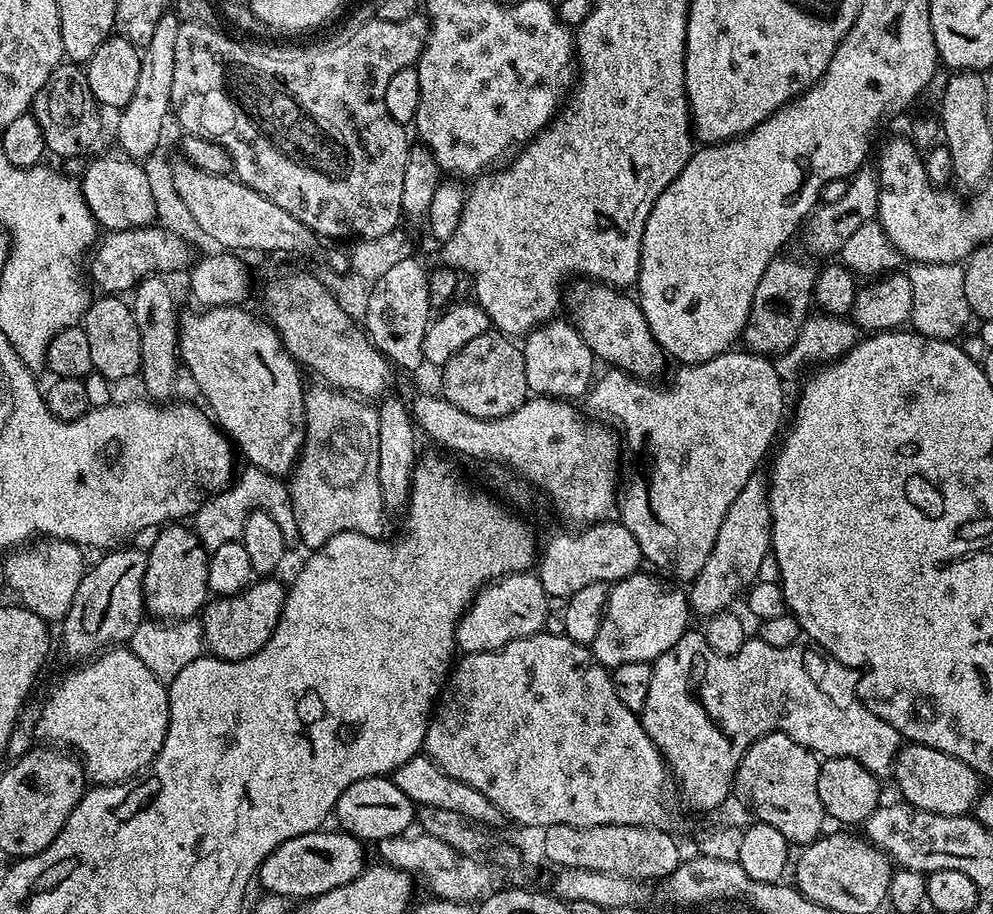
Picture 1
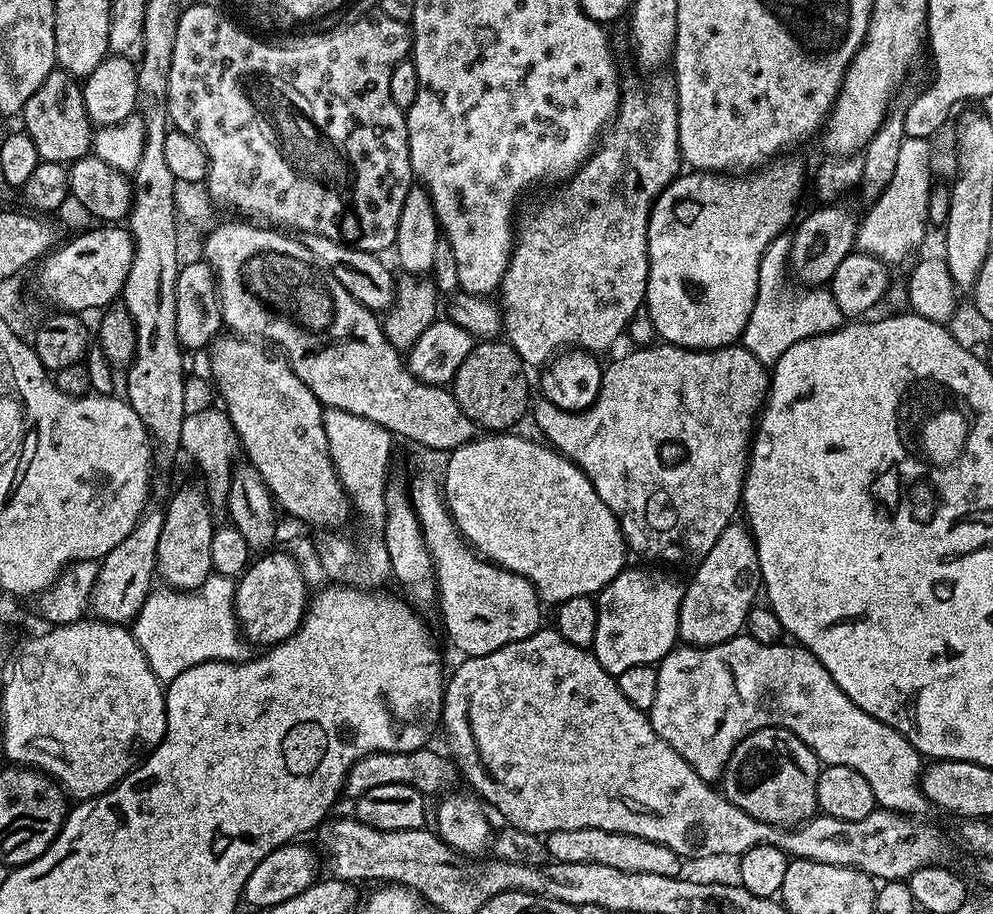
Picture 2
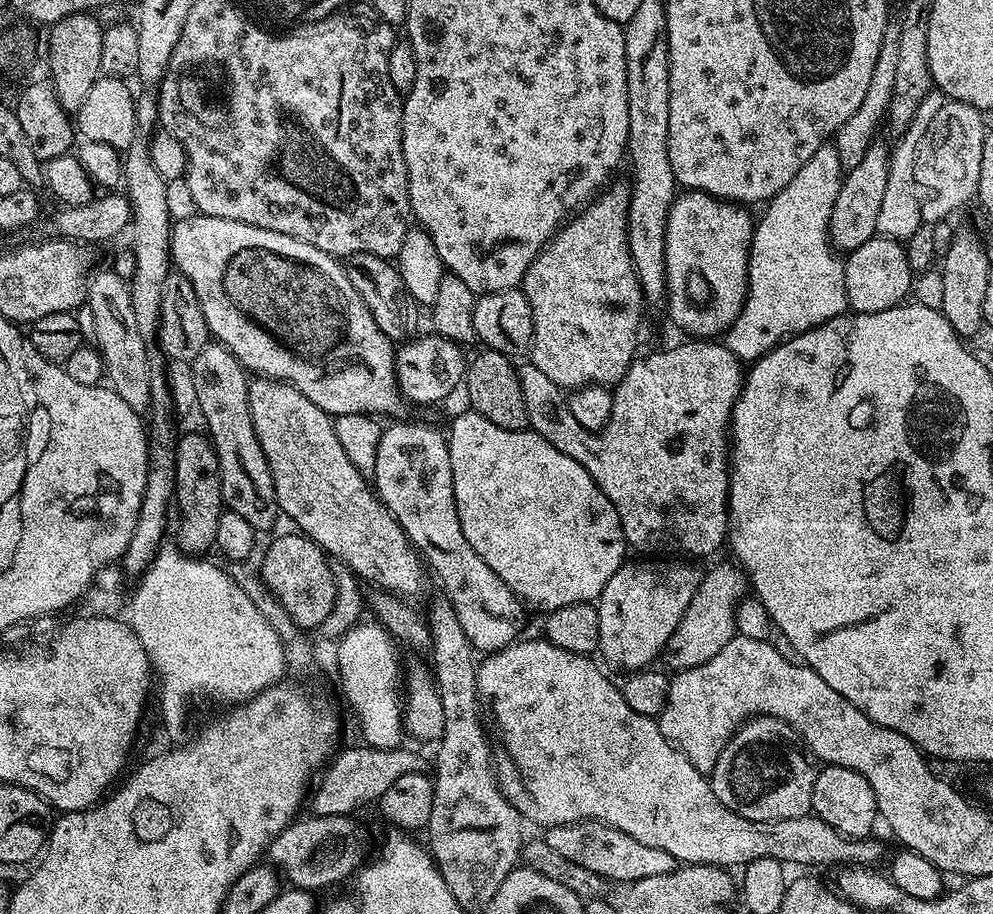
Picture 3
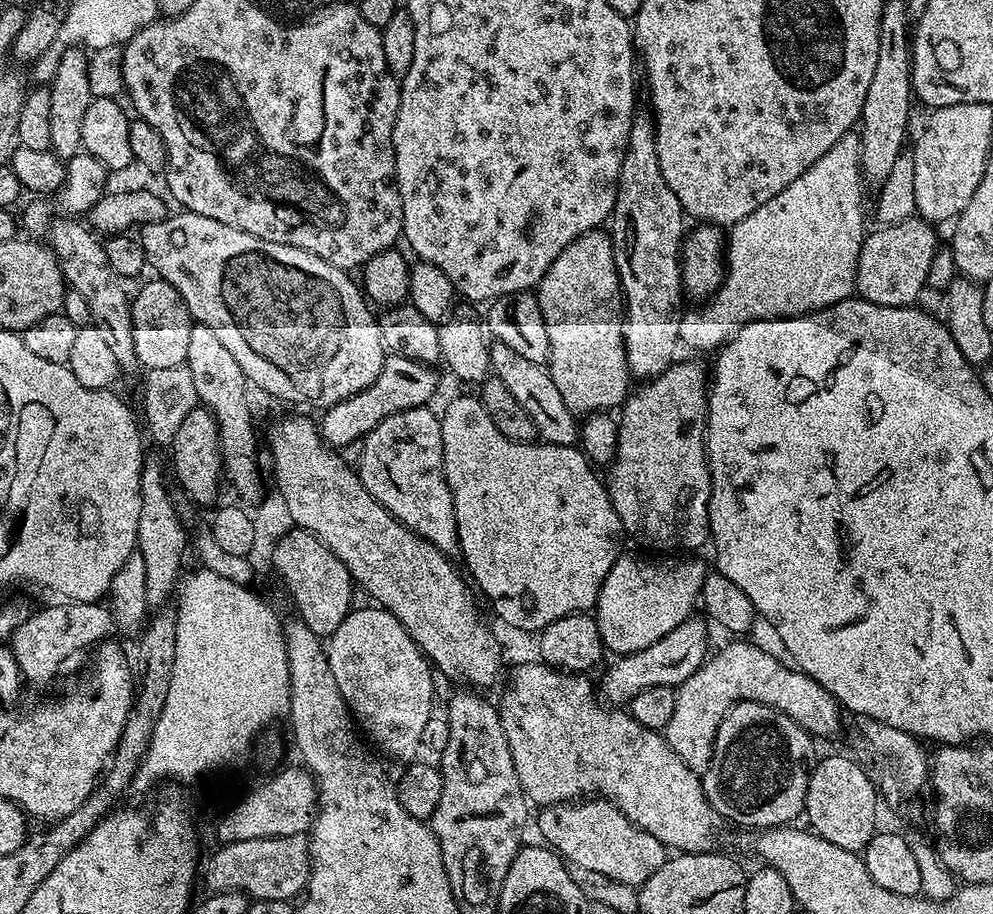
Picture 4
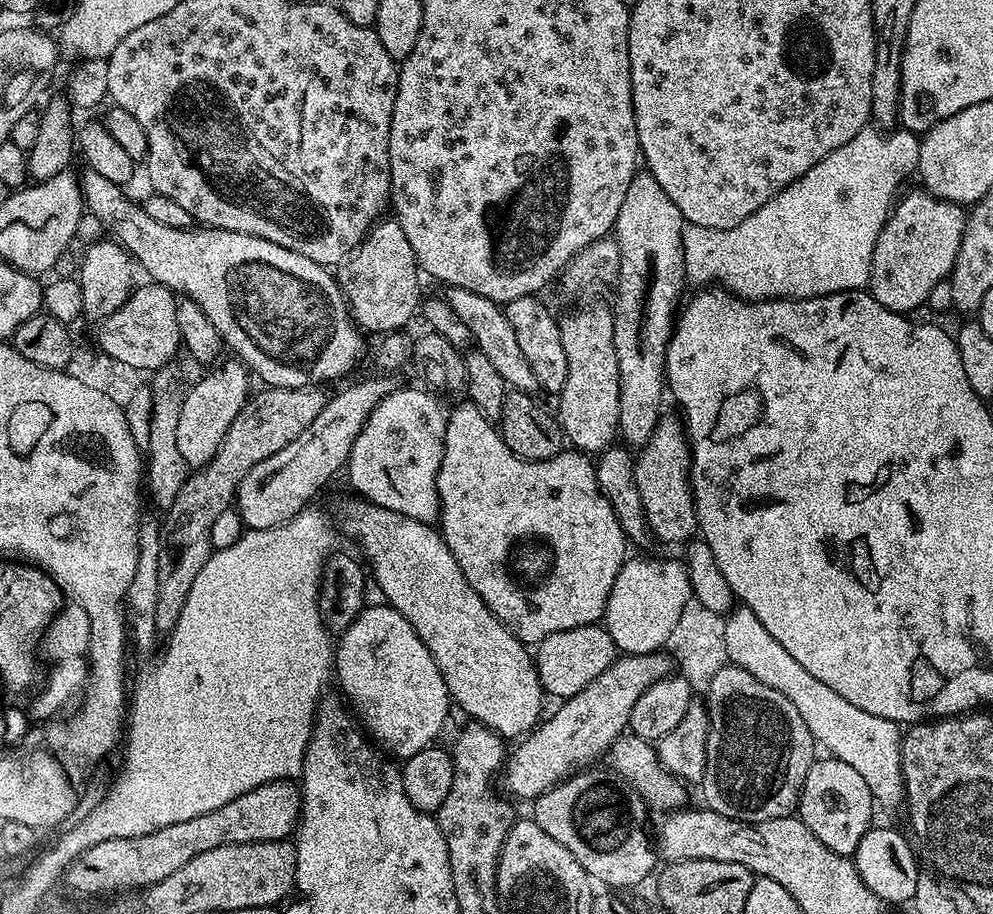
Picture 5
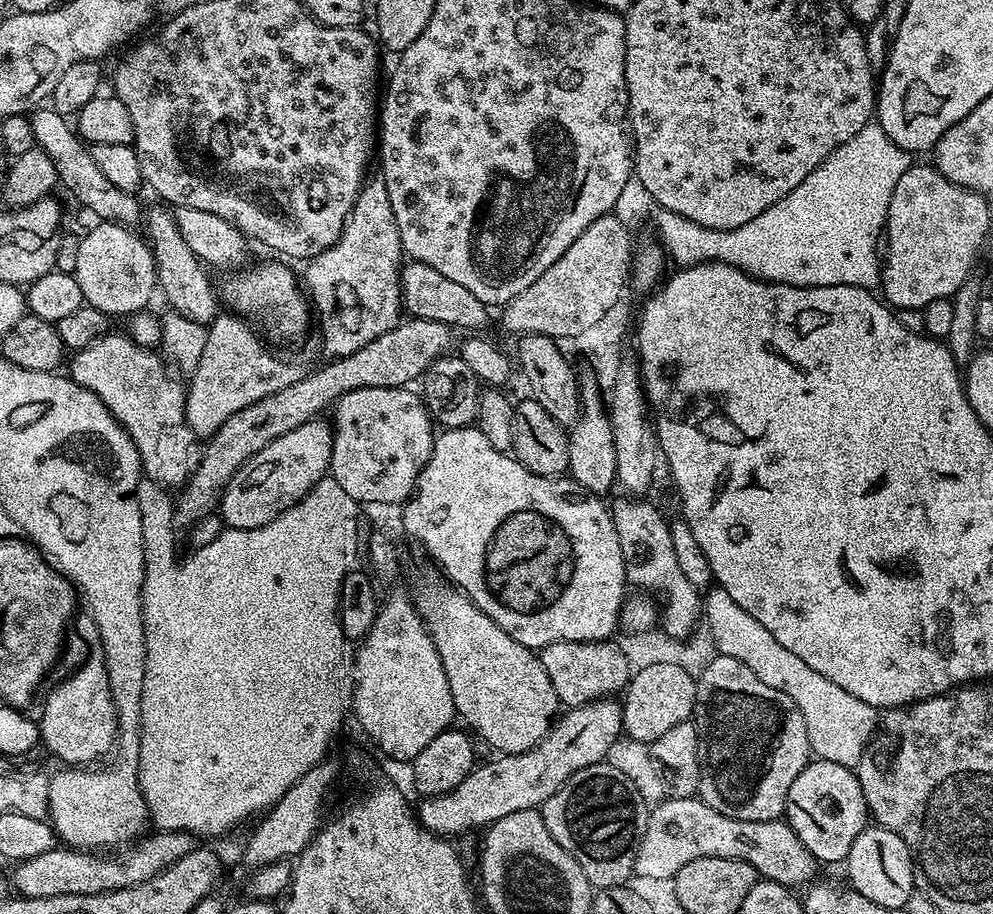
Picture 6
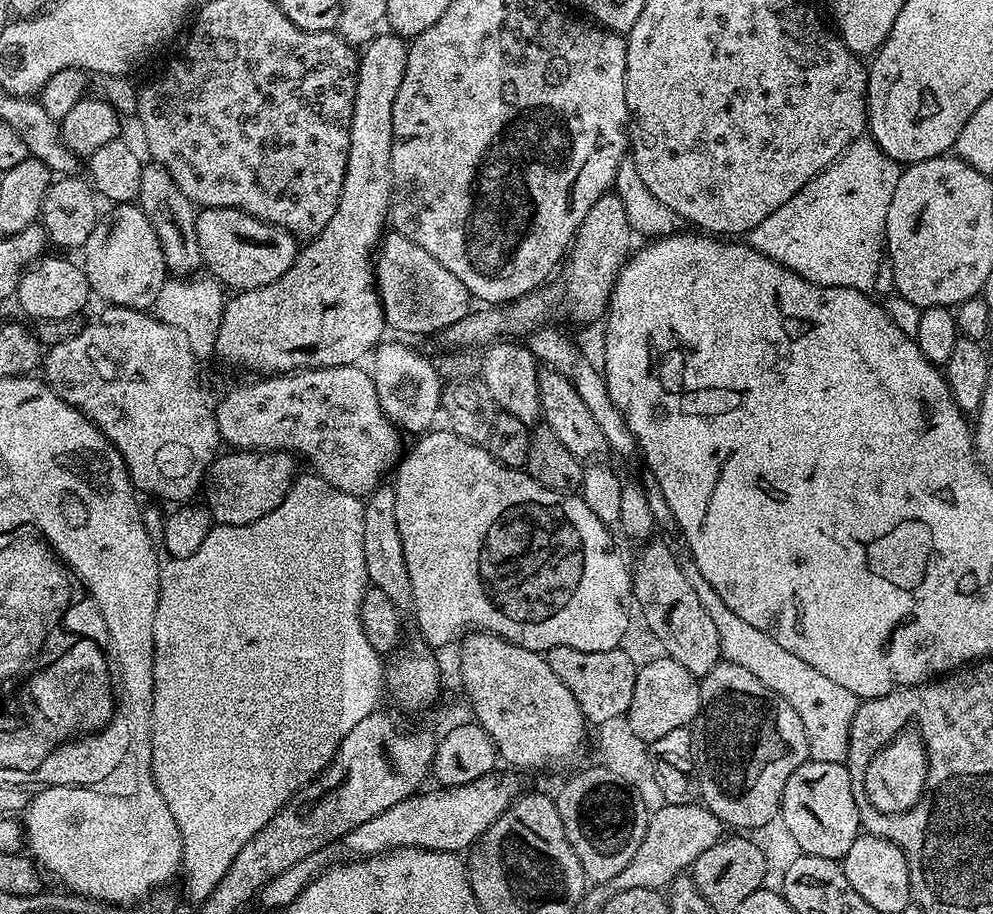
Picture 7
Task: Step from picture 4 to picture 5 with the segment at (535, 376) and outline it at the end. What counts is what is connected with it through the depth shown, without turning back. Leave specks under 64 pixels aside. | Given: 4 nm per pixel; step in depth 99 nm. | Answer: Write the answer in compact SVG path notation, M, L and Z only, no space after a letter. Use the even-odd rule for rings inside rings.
M448 288L446 299L450 310L466 322L466 330L470 330L475 347L502 374L504 383L516 390L532 390L537 387L534 370L530 370L530 362L526 362L526 354L518 347L518 337L514 335L514 326L510 326L510 318L506 318L503 307L490 298L482 298L482 294L474 294L474 290Z

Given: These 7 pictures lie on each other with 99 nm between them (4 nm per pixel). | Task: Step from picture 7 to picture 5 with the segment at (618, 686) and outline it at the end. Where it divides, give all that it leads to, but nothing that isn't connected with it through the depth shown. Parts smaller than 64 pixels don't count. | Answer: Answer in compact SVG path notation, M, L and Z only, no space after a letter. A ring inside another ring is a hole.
M599 623L586 626L574 626L574 630L558 630L558 634L550 634L535 645L534 659L536 673L540 684L549 697L567 698L576 696L578 690L590 686L602 670L609 668L618 655L617 648L610 634Z

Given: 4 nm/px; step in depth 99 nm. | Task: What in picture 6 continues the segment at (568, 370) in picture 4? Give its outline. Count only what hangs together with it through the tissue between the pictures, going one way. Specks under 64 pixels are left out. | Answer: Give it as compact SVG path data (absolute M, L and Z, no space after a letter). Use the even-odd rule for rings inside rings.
M592 374L580 380L580 418L568 432L568 472L587 492L605 494L616 484L618 458L614 454L614 430L608 420L605 397Z

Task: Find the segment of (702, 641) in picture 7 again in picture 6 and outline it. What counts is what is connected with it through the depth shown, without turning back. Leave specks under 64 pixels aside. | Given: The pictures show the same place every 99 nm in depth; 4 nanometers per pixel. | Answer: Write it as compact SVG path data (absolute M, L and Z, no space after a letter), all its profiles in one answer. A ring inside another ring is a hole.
M623 498L624 500L616 500L611 501L610 504L610 511L612 514L612 521L614 522L614 530L618 530L618 546L622 546L622 558L624 559L624 569L626 570L626 574L628 575L628 584L634 586L637 584L637 589L643 590L645 593L648 594L655 594L657 592L660 595L658 597L659 603L662 607L659 609L658 612L658 624L661 629L664 630L666 635L672 636L674 639L684 640L687 639L692 633L692 627L696 624L697 620L701 617L702 614L702 596L701 593L698 591L697 588L694 586L690 586L690 582L686 582L686 574L682 574L682 570L678 567L678 558L674 554L674 542L670 539L670 534L672 533L672 526L671 523L666 519L664 521L664 516L662 513L659 512L658 509L655 508L652 504L647 504L649 501L644 498Z

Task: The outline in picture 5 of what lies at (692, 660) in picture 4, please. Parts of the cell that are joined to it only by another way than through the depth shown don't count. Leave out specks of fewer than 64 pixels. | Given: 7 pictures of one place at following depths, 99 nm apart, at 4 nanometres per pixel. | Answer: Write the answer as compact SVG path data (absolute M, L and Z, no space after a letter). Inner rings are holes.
M659 650L650 653L638 653L636 655L617 655L616 661L613 662L606 670L602 670L602 674L598 674L598 678L594 678L594 682L590 682L590 686L586 686L582 690L578 690L576 696L569 696L563 701L564 704L552 717L541 719L540 723L519 741L520 744L516 749L507 753L506 759L502 767L502 780L504 778L503 791L509 797L517 796L520 800L531 802L537 796L547 792L548 789L560 783L561 780L573 775L577 770L583 769L585 766L591 765L603 751L604 753L611 749L612 743L620 736L625 735L628 726L628 715L630 710L634 710L634 702L642 696L642 694L656 680L660 680L663 676L669 675L673 671L674 660L667 651Z

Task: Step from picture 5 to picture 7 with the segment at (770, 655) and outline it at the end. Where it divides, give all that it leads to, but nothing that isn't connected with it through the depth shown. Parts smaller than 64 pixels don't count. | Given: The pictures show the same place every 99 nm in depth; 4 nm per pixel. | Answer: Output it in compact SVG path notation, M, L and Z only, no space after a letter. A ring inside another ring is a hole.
M691 558L681 559L680 569L682 574L686 574L690 586L694 586L702 606L706 606L706 614L710 614L714 627L718 629L721 657L738 666L746 666L746 670L750 670L750 674L754 674L758 682L770 686L770 690L774 690L779 696L786 698L790 706L794 706L798 718L802 718L802 726L806 726L808 755L811 759L845 763L848 759L848 739L856 713L857 696L838 686L838 682L826 678L826 674L814 670L814 666L802 662L798 654L790 654L790 650L778 646L778 642L774 642L770 634L757 630L750 626L750 622L738 618L738 614L734 614L734 610L730 610L730 606L726 606L726 602L718 598L718 590L714 590L714 586L710 586L710 582L702 578L698 566Z

